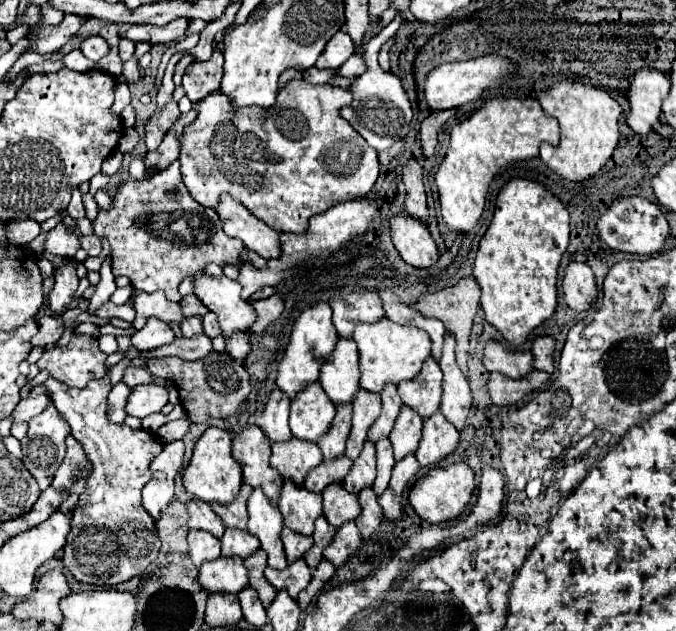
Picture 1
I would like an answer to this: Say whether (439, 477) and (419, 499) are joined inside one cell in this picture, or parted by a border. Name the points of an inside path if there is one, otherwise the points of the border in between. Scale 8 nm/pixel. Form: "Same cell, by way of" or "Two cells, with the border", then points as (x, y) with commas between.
Same cell, by way of (430, 488)

